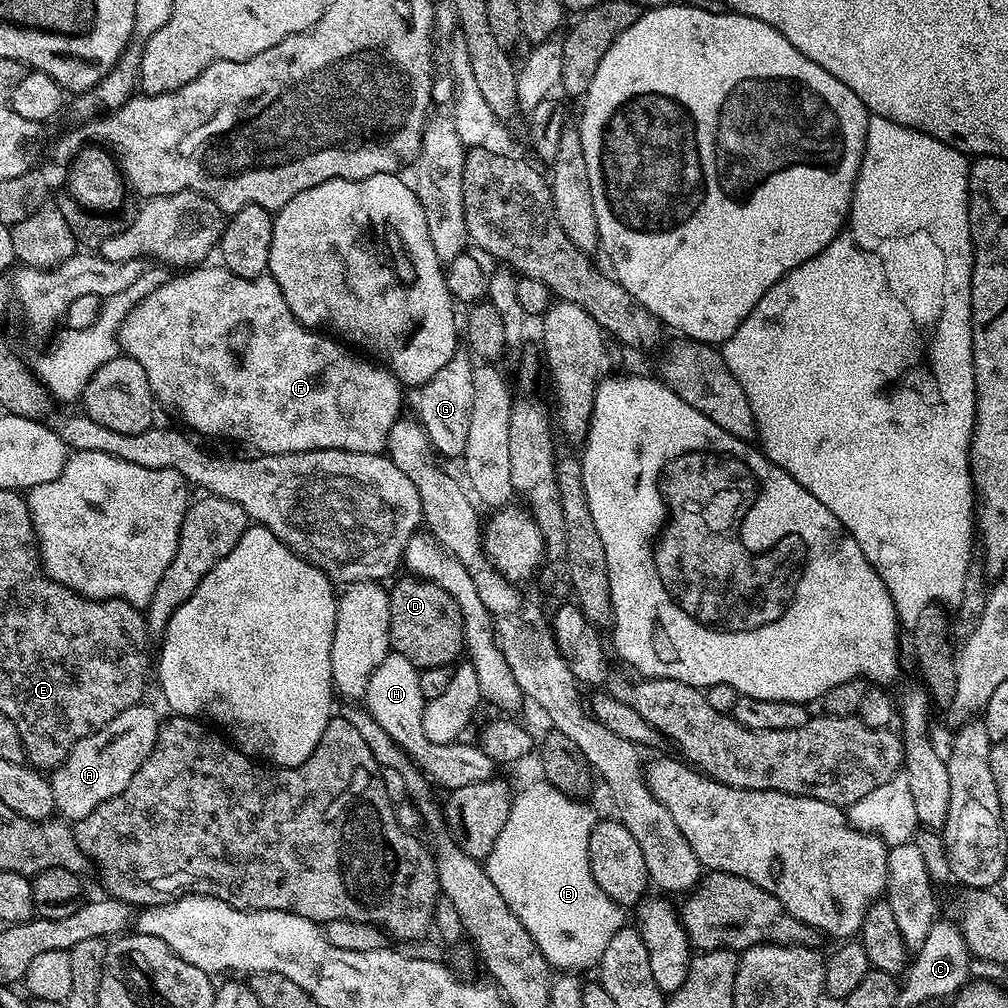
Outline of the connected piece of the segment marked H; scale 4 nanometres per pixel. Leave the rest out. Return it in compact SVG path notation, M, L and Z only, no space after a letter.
M390 652L386 659L374 670L364 695L364 706L390 738L394 740L413 763L435 787L449 792L474 782L488 781L495 777L498 766L479 748L466 744L464 740L434 745L422 730L422 714L427 704L421 688L421 671L413 666L404 655Z

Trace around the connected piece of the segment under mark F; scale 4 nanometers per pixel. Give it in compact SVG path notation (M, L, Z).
M196 266L185 276L173 275L154 294L146 294L120 327L121 353L134 358L146 370L148 381L152 387L152 395L157 405L168 408L177 408L180 416L196 432L245 432L250 443L256 447L255 451L260 454L277 456L287 452L305 452L306 450L318 450L319 448L337 448L338 450L350 450L351 452L379 452L383 453L388 446L388 435L396 421L401 419L404 408L405 385L400 383L399 378L389 372L379 363L371 364L368 360L359 360L351 347L345 346L339 339L325 334L320 330L308 328L286 306L286 298L282 298L282 290L278 282L274 282L271 276L265 274L254 278L242 278L234 274L229 268L217 266L217 268L204 268L208 266Z

